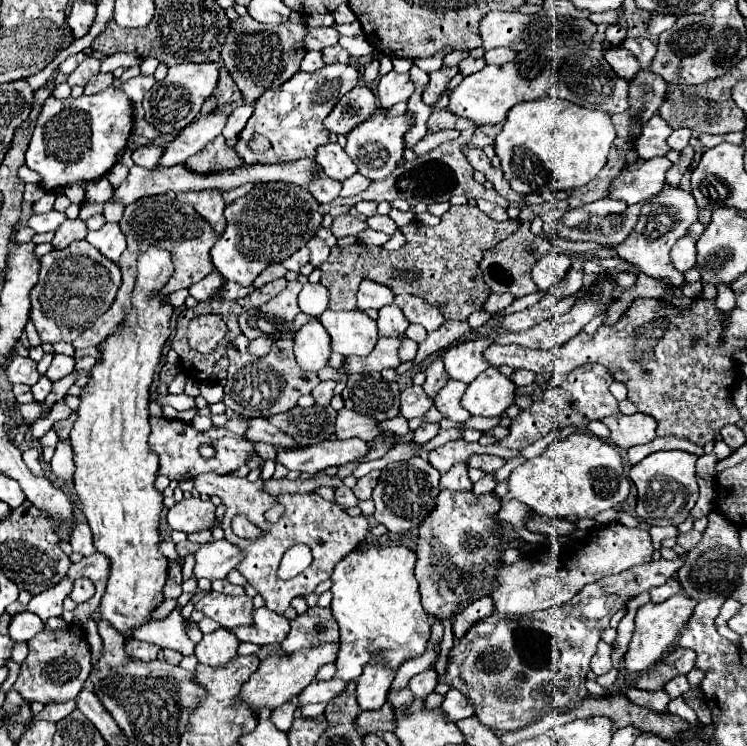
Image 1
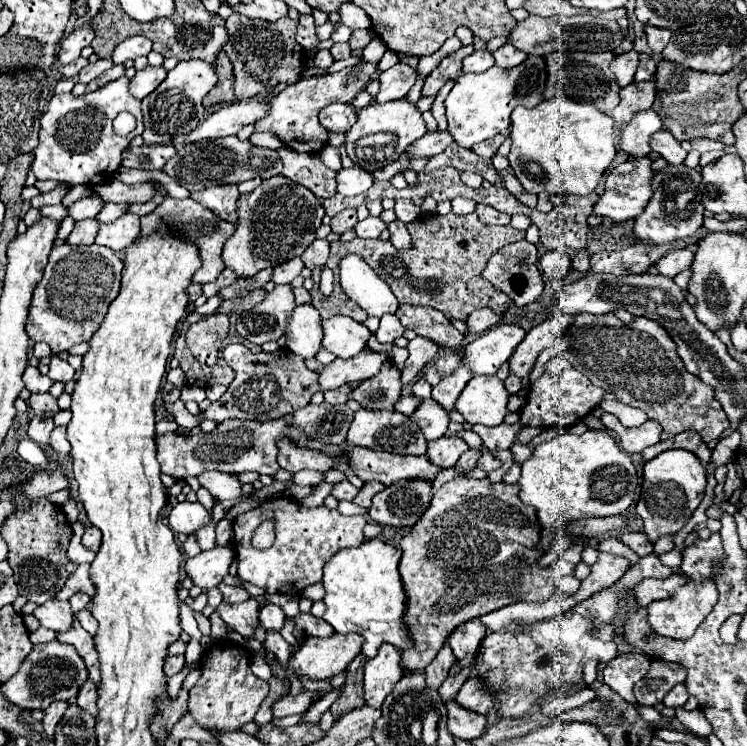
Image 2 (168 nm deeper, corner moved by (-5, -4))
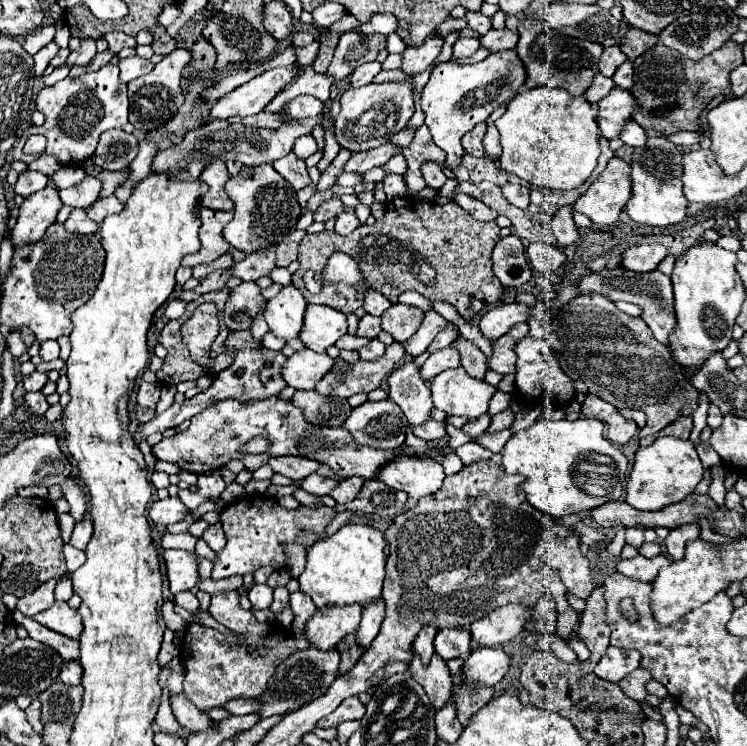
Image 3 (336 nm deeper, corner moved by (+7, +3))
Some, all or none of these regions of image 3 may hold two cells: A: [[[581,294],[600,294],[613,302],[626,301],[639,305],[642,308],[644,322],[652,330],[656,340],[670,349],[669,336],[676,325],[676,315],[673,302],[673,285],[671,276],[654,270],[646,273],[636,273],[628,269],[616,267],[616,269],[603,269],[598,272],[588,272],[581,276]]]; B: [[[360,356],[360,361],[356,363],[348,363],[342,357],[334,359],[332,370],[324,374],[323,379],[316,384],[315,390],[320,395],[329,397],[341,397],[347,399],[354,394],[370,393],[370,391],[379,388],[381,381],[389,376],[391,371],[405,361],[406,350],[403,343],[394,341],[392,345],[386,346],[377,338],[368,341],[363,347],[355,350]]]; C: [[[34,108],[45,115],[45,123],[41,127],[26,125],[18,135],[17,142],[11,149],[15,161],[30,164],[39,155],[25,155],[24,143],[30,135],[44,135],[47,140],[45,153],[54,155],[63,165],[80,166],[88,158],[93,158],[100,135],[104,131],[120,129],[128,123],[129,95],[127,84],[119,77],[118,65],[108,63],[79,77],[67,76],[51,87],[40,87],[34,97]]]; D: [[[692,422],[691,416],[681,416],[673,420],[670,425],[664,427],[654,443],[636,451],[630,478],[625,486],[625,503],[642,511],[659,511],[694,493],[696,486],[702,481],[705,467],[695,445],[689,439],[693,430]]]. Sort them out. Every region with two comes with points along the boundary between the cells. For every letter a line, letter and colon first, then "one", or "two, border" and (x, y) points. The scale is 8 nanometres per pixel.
A: one
B: two, border (387, 346), (377, 358), (373, 360), (360, 360)
C: one
D: two, border (661, 434), (675, 436), (688, 439)

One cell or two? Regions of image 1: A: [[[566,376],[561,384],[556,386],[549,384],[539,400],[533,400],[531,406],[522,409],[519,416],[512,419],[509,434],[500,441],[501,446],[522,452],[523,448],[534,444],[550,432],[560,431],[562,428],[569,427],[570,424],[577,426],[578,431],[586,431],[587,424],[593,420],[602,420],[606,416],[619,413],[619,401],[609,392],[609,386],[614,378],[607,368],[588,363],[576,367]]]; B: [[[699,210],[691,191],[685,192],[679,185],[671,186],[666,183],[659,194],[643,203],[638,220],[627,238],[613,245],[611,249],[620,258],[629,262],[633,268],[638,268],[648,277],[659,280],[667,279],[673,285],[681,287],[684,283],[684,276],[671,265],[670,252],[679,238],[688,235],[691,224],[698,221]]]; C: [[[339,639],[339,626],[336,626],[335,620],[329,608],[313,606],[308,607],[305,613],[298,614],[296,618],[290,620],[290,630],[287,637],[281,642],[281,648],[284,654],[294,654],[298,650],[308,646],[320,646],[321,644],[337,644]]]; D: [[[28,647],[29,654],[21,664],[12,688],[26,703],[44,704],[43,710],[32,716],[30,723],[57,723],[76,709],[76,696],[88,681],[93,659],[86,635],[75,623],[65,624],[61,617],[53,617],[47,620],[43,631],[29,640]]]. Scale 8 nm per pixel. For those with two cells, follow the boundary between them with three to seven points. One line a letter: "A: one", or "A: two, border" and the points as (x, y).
A: one
B: one
C: one
D: two, border (75, 700), (51, 701), (44, 704)

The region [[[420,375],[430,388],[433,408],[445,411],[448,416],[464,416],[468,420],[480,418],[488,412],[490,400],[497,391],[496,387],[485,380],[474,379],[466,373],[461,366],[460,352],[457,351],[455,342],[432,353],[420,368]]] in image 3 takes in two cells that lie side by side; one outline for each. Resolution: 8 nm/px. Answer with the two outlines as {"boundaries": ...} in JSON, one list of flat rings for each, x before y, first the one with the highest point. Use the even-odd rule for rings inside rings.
{"boundaries":[[[452,342,426,359,426,363,420,368,420,375,427,382,441,371,452,370,458,366,461,366,460,352,457,351,457,343]],[[464,367,441,371,427,381,433,408,445,411,448,416,480,418,488,412,490,400,497,391,485,380,474,379]]]}

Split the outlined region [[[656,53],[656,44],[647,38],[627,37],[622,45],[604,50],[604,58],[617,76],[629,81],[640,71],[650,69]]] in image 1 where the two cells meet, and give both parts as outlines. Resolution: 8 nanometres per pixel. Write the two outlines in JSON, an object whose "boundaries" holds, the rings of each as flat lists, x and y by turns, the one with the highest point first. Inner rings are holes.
{"boundaries":[[[627,37,623,43,623,48,633,53,637,58,640,71,650,69,653,58,656,53,656,44,647,38,629,38]],[[623,45,604,50,604,58,613,68,615,74,627,81,637,78,638,73,640,73,637,58,629,50,623,48]]]}

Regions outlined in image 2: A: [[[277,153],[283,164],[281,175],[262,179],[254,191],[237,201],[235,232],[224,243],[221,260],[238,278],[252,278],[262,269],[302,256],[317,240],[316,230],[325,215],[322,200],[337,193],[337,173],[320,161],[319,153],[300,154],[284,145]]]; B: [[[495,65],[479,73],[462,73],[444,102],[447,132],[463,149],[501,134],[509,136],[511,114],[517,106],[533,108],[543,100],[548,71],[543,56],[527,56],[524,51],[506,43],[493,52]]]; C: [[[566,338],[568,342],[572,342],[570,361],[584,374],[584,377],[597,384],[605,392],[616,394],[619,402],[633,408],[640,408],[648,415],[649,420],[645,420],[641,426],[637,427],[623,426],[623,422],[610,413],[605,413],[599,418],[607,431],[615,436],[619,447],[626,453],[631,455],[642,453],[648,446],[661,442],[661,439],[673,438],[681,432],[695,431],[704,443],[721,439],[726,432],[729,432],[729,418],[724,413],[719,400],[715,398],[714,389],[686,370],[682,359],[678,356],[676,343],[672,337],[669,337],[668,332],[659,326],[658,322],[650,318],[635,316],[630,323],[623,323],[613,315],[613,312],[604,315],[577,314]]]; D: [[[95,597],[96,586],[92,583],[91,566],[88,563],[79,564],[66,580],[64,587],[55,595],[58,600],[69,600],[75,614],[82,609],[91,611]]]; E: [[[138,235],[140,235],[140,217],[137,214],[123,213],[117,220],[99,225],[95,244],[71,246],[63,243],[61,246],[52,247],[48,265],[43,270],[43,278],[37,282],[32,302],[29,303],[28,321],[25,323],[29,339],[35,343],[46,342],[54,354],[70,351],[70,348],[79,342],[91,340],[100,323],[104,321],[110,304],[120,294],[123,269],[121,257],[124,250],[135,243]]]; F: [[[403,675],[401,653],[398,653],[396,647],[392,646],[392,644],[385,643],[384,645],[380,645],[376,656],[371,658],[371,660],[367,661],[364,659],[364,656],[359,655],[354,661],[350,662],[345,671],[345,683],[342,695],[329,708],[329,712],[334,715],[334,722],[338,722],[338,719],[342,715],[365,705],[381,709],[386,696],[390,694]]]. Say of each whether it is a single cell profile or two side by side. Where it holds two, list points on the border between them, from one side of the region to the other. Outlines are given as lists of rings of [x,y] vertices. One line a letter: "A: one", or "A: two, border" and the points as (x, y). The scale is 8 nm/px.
A: two, border (280, 175), (284, 175), (296, 183), (307, 187), (321, 200)
B: two, border (527, 56), (512, 67), (504, 68), (494, 65)
C: two, border (649, 419), (652, 418), (659, 424), (661, 438)
D: two, border (69, 599), (78, 591), (86, 593), (89, 597), (86, 608)
E: two, border (95, 244), (110, 247), (120, 257)
F: two, border (367, 661), (363, 666), (362, 679), (362, 697), (366, 704)

